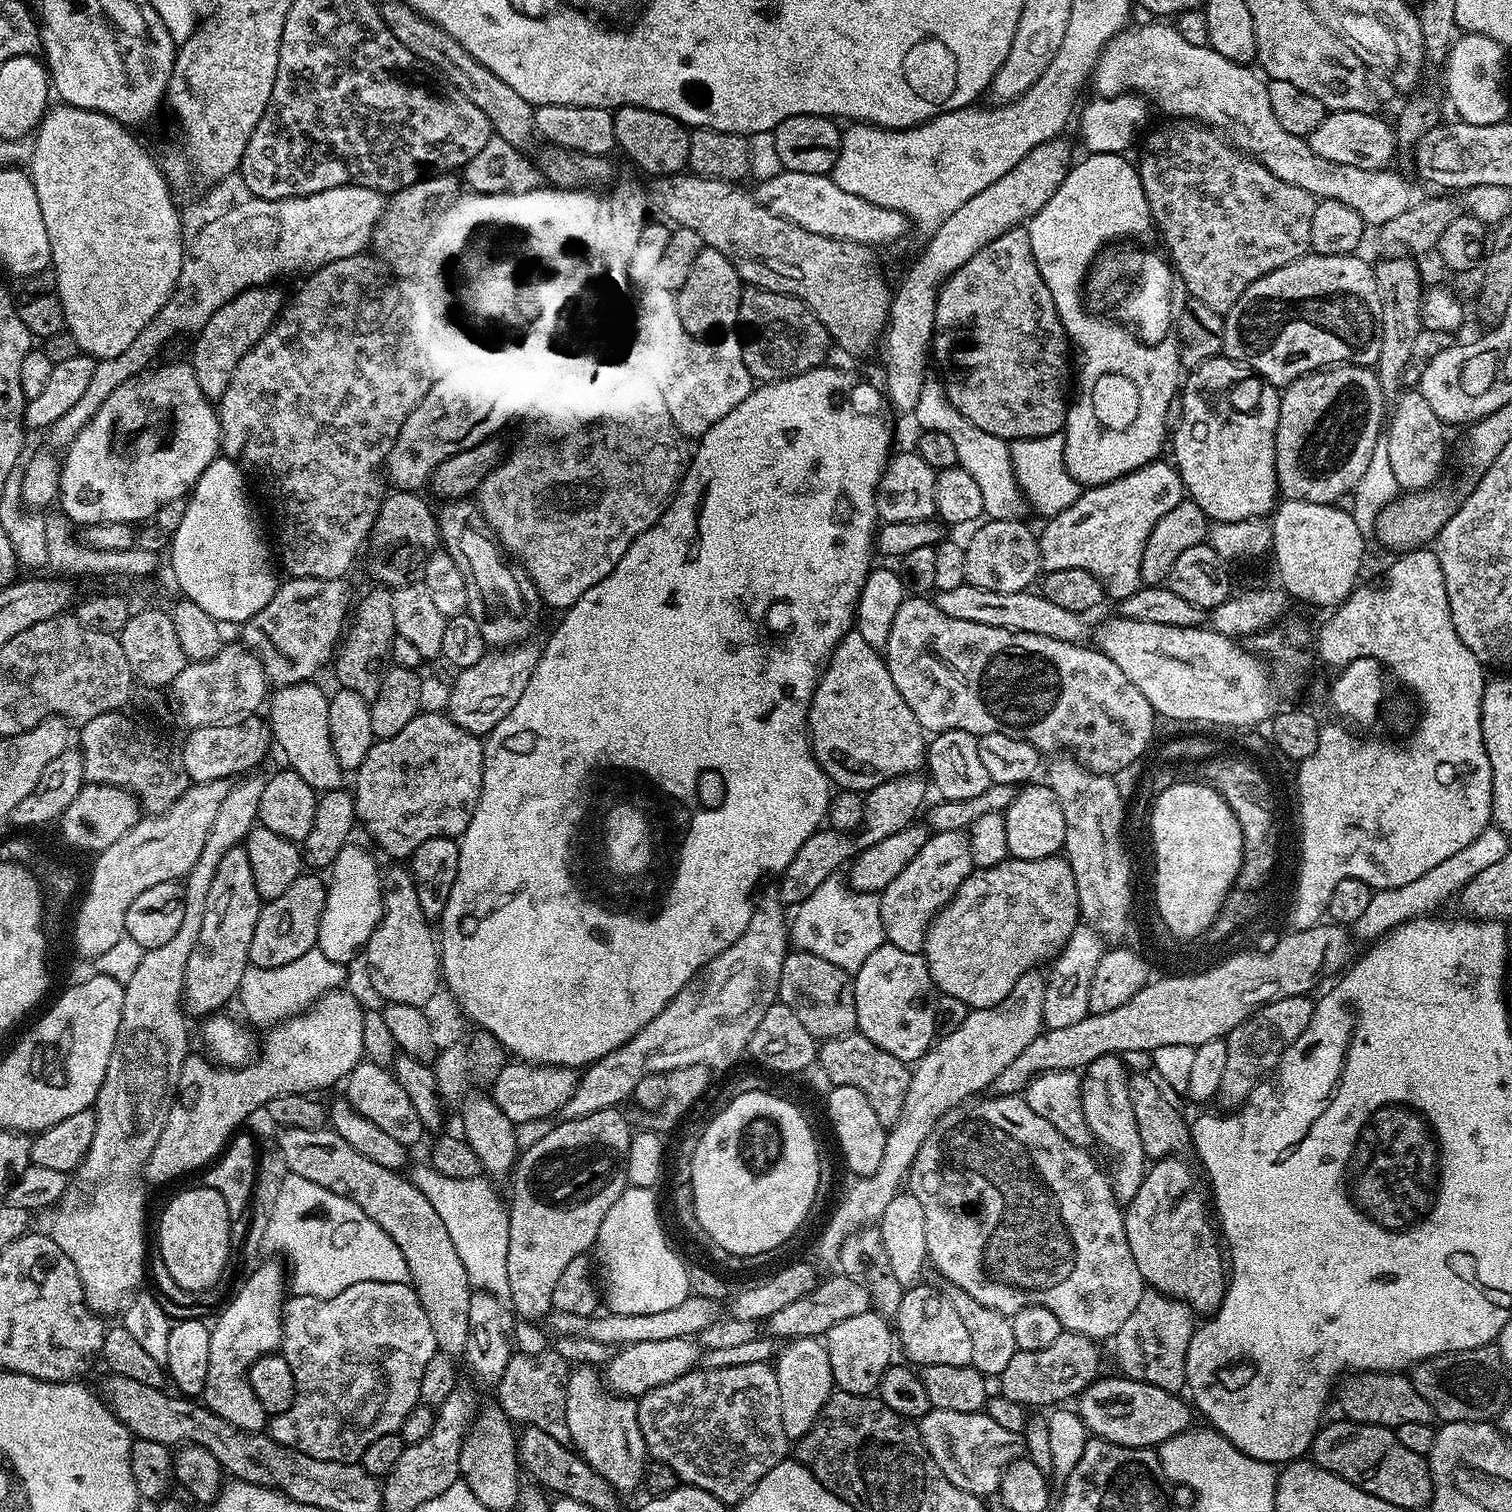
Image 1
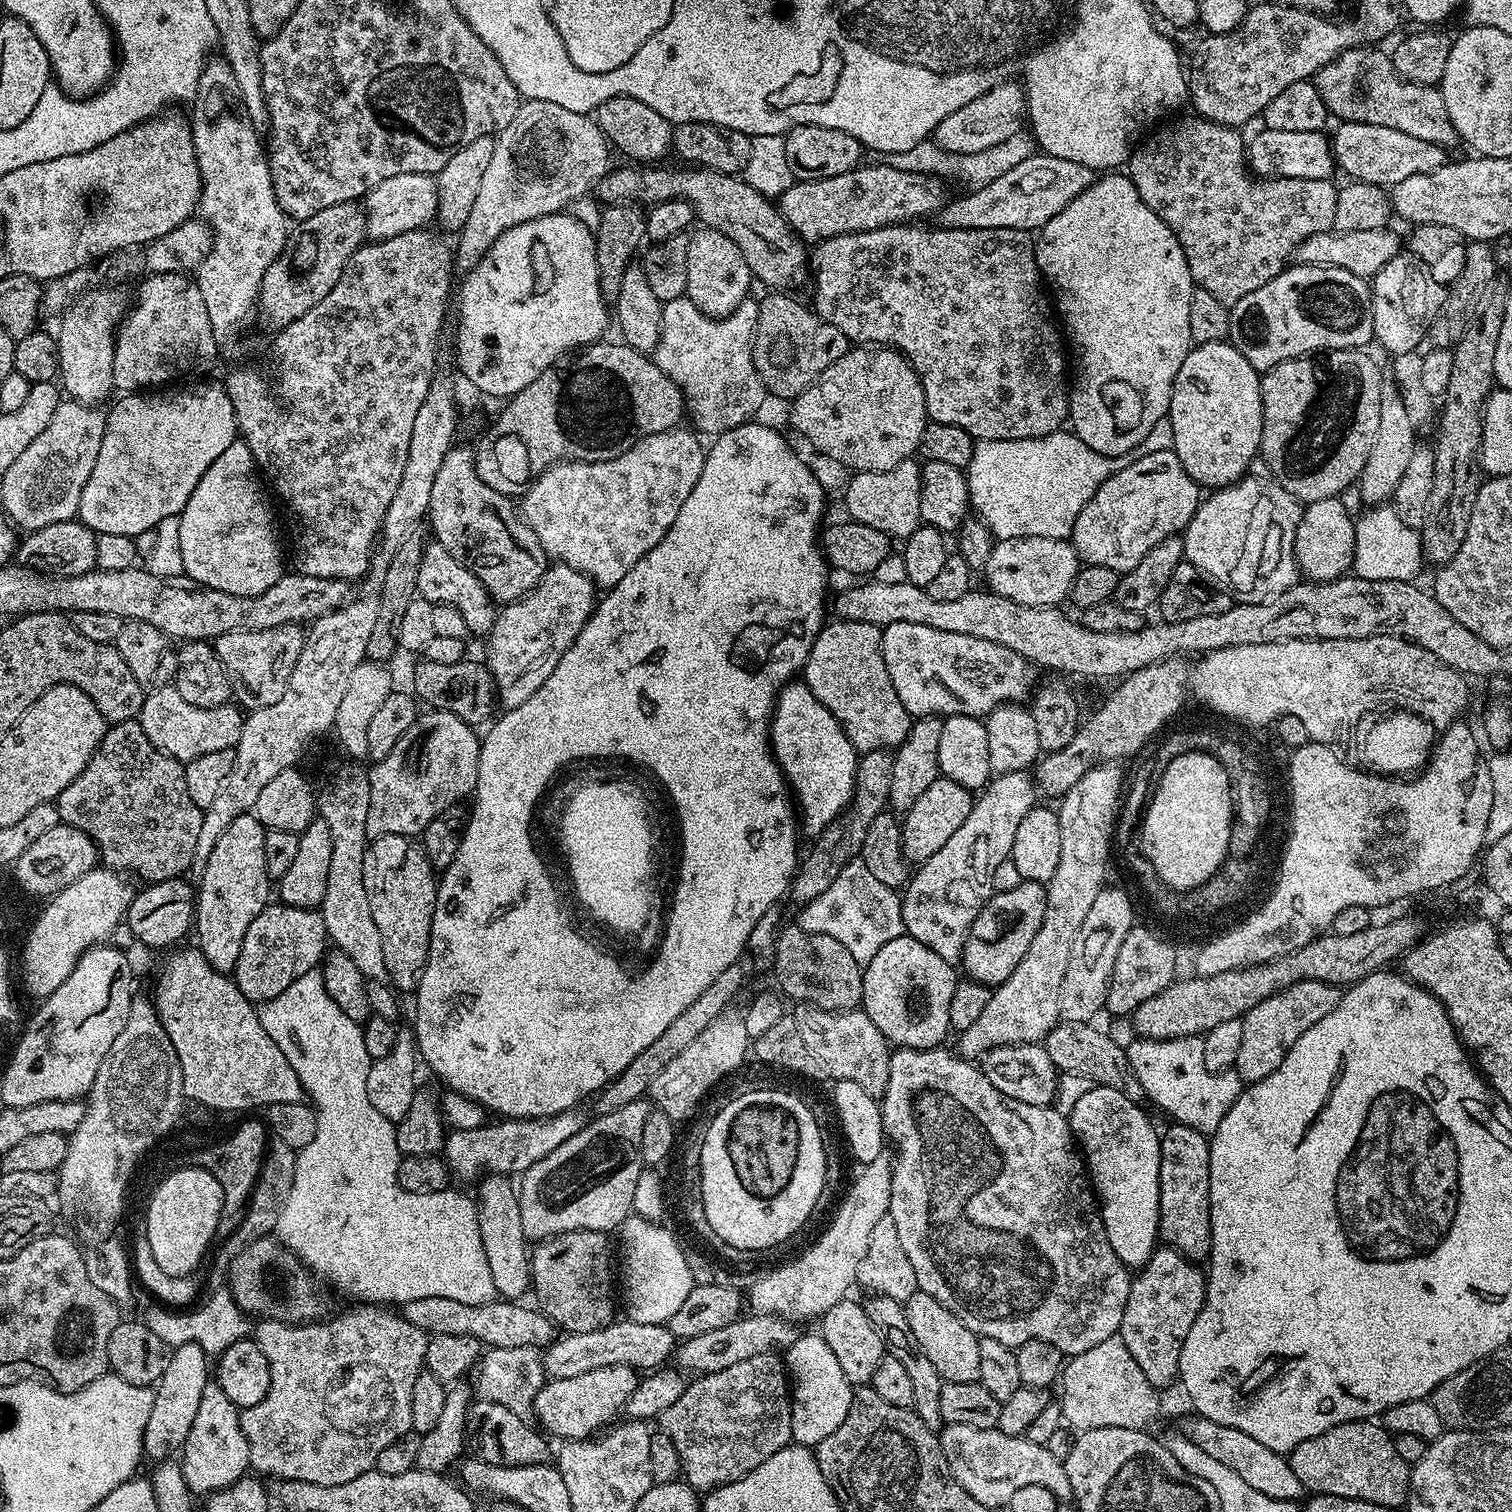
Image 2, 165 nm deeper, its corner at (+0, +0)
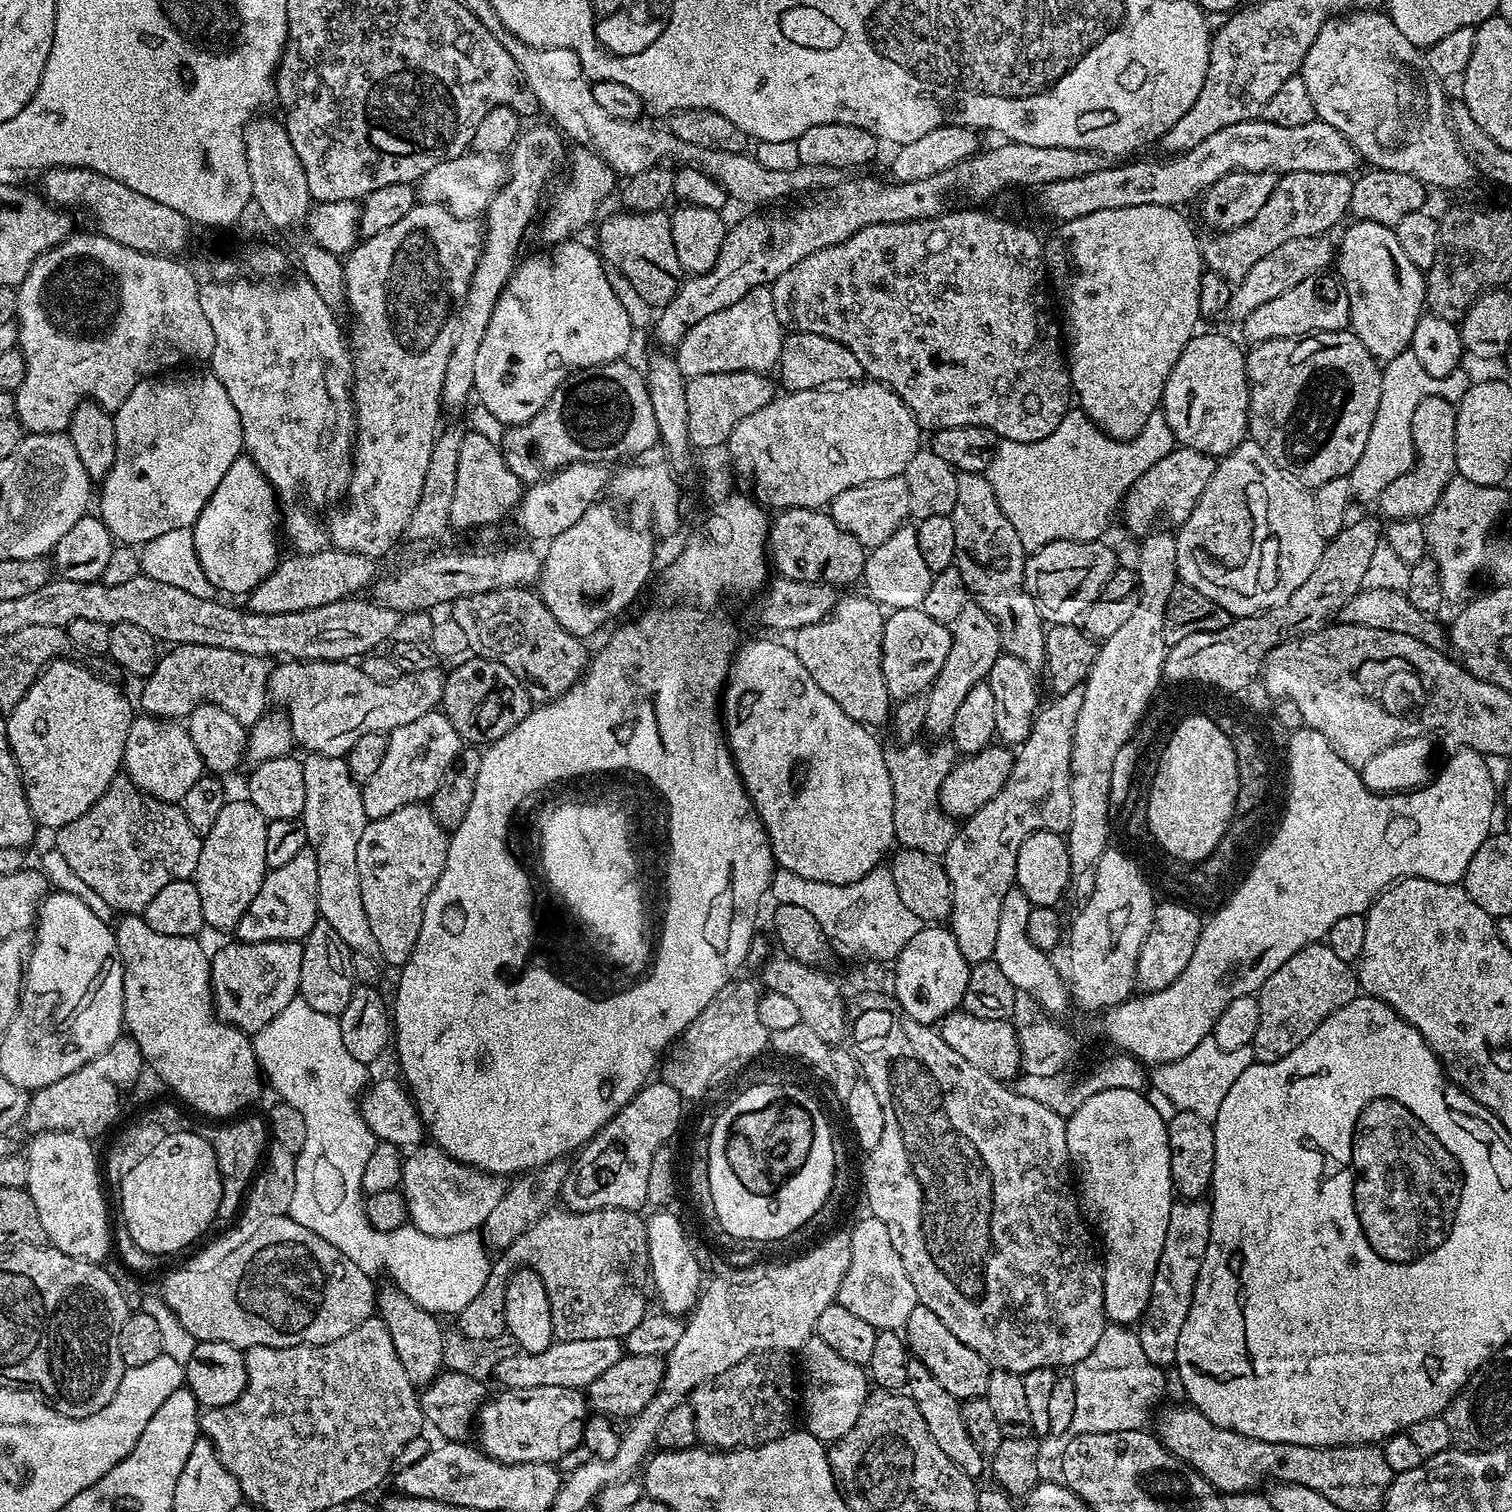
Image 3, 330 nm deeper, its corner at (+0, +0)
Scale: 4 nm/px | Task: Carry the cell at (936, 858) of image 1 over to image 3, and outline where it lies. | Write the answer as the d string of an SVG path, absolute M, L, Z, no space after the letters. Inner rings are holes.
M1083 687L1066 690L1066 694L1052 698L1048 705L1037 711L1032 721L1030 734L1019 745L1015 753L1010 778L1006 778L1006 786L982 806L973 816L969 816L956 829L956 837L944 852L942 863L950 878L952 891L952 915L950 927L958 942L958 950L968 959L969 965L981 964L992 960L994 942L998 938L998 914L1002 914L1002 898L1016 882L1016 863L1018 850L1022 850L1022 842L1035 832L1067 833L1072 814L1072 743L1078 712L1082 710L1084 698Z

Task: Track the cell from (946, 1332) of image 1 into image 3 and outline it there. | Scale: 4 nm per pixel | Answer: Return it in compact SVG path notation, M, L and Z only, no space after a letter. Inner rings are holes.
M917 1303L916 1308L910 1310L910 1318L906 1318L902 1335L909 1353L920 1360L921 1364L930 1370L930 1374L934 1374L934 1378L942 1382L943 1388L954 1394L956 1400L963 1402L979 1396L984 1397L986 1386L990 1386L992 1368L986 1362L986 1358L978 1354L978 1350L970 1350L966 1342L958 1342L958 1338L950 1334L946 1322L942 1322L942 1318L934 1314L934 1310L930 1310L925 1304Z

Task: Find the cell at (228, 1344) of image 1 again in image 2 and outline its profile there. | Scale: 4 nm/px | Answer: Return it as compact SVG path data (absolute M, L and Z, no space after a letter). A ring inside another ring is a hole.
M210 1382L206 1390L202 1390L194 1426L190 1426L190 1434L182 1445L184 1460L179 1461L188 1491L197 1497L207 1497L219 1488L230 1488L249 1471L250 1450L246 1434L242 1434L240 1414L241 1409L236 1408L230 1398L226 1398L220 1384Z

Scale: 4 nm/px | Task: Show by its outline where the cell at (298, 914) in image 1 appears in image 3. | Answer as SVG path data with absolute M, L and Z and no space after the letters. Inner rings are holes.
M279 940L278 942L258 942L257 944L241 944L231 942L225 948L211 953L212 962L212 1003L217 1016L225 1024L233 1024L238 1030L254 1034L266 1026L266 1022L274 1022L292 1000L297 999L302 978L303 943L298 940Z

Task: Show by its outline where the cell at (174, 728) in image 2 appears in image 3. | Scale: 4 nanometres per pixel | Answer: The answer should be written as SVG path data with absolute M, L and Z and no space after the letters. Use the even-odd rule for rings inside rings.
M140 714L135 717L130 726L130 734L126 734L126 750L124 751L124 763L122 765L123 771L126 773L129 780L133 780L142 791L146 794L150 794L154 798L159 800L166 800L169 802L183 801L184 795L190 790L190 786L194 786L194 782L198 782L200 776L205 775L206 769L202 758L198 752L198 746L194 746L194 742L190 738L187 727L183 723L173 722L171 720L161 720L159 716L150 716L147 714Z

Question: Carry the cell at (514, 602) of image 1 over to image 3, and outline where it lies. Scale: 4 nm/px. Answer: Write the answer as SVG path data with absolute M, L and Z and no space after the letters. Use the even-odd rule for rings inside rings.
M465 431L462 451L458 454L458 483L454 486L454 503L450 506L452 528L464 528L467 524L488 524L516 508L522 496L522 481L510 470L499 444L495 444L481 432Z

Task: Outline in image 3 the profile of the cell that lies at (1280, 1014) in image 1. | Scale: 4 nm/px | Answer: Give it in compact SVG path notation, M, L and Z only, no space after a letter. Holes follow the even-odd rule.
M1326 942L1298 950L1294 958L1282 962L1282 966L1278 966L1278 970L1274 970L1274 974L1270 974L1270 978L1266 978L1260 987L1258 1030L1250 1045L1256 1060L1269 1064L1286 1058L1286 1054L1302 1046L1302 1042L1306 1042L1306 1038L1310 1038L1310 1034L1314 1034L1314 1030L1318 1030L1318 1026L1322 1026L1334 1010L1346 1006L1346 1002L1350 1002L1359 992L1357 969L1352 964L1342 962L1342 958L1338 958Z

